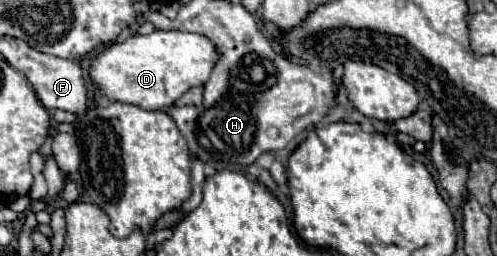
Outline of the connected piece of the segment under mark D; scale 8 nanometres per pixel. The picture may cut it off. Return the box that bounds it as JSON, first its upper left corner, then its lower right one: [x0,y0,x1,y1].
[90,30,220,110]

